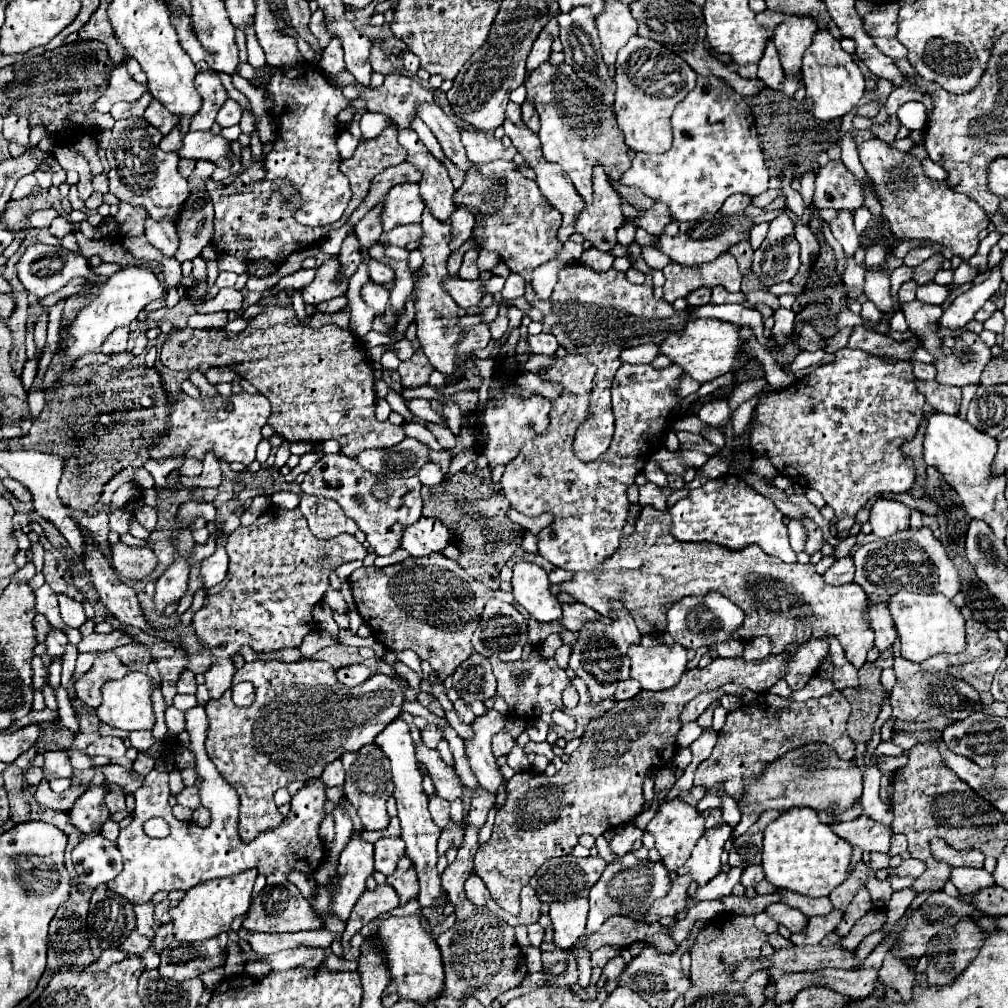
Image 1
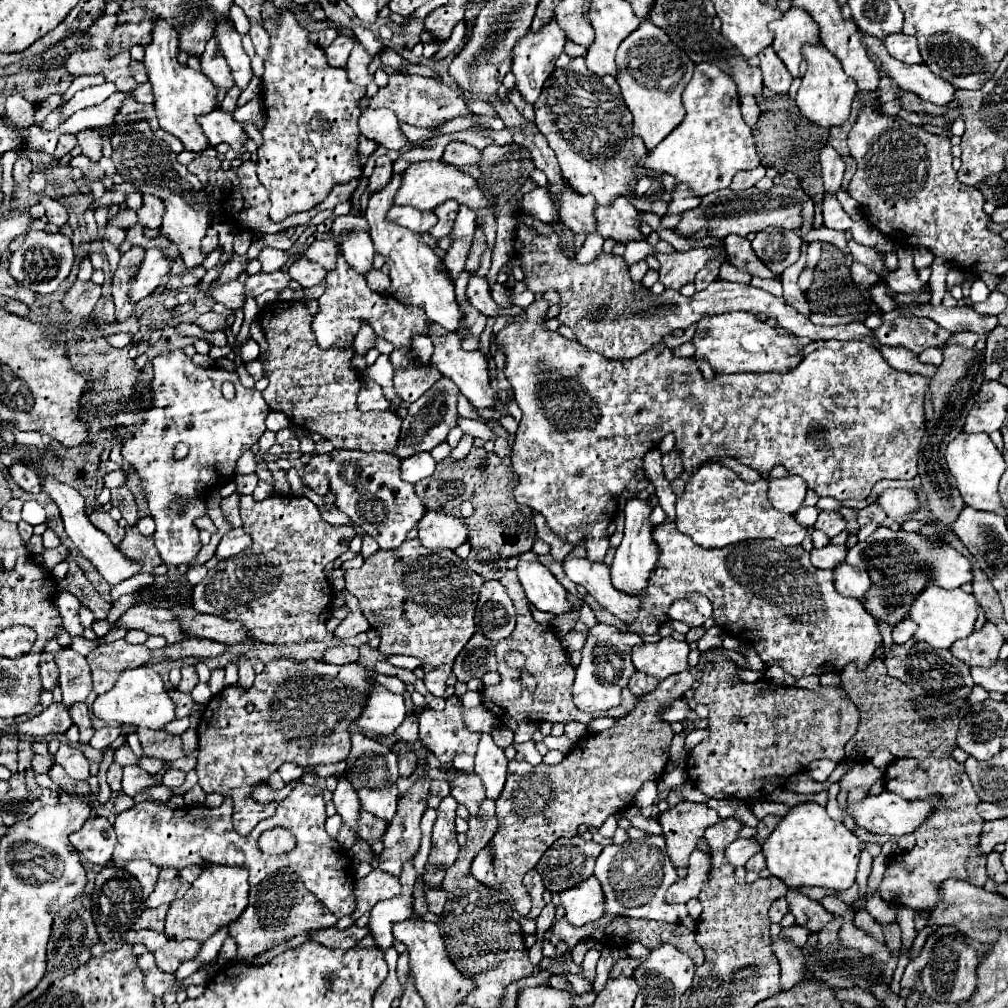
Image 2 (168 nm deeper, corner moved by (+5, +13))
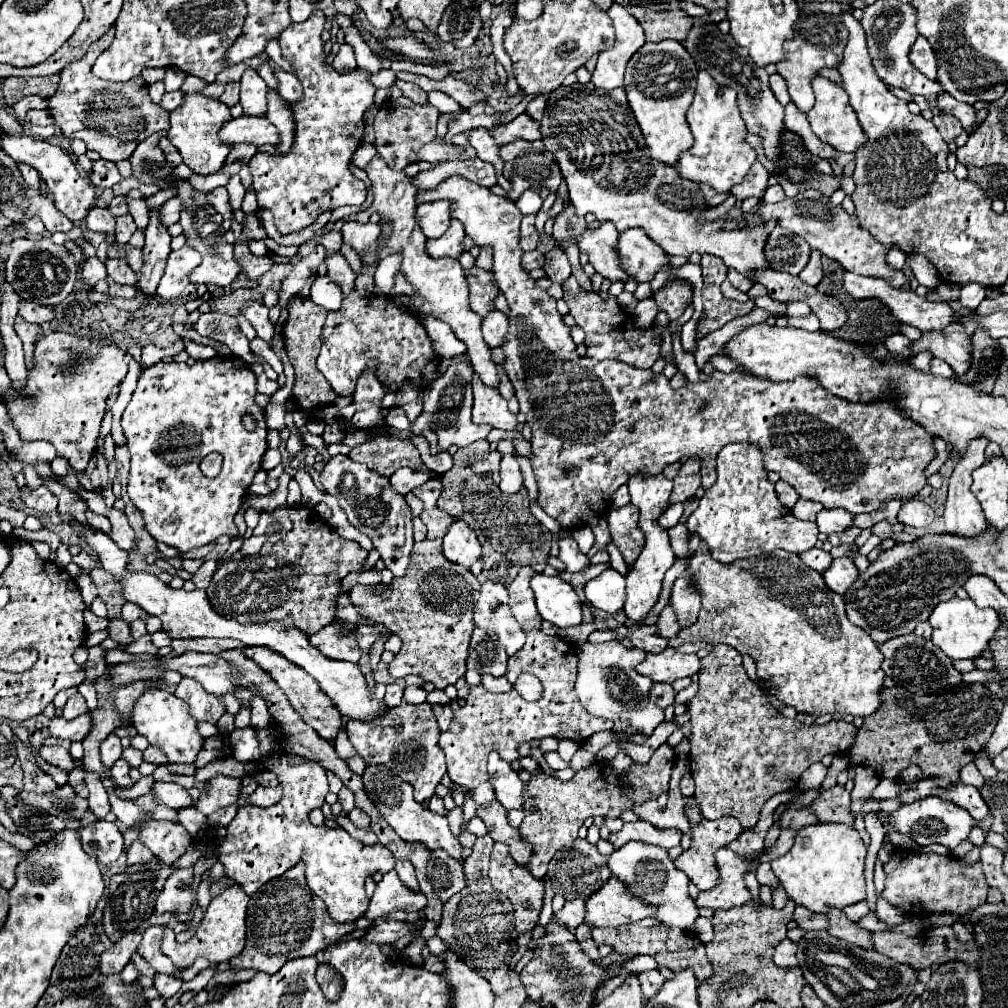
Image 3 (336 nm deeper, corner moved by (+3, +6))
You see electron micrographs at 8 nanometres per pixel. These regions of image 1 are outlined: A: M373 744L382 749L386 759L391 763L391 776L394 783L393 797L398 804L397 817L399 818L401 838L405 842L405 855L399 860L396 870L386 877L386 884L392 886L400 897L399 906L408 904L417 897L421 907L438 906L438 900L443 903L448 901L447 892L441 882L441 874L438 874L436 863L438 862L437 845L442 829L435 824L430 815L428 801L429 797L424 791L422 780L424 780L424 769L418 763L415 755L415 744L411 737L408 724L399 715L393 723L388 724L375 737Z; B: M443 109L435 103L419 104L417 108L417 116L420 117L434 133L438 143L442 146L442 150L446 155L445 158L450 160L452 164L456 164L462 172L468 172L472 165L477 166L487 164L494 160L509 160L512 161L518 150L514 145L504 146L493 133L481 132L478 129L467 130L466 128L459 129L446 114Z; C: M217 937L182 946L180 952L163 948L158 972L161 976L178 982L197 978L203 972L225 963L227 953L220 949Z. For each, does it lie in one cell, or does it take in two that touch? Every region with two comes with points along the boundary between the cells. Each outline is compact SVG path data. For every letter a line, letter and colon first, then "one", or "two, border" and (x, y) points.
A: two, border (406, 855), (413, 864), (417, 875), (417, 897)
B: two, border (459, 129), (460, 141), (465, 150), (466, 157), (473, 163)
C: one

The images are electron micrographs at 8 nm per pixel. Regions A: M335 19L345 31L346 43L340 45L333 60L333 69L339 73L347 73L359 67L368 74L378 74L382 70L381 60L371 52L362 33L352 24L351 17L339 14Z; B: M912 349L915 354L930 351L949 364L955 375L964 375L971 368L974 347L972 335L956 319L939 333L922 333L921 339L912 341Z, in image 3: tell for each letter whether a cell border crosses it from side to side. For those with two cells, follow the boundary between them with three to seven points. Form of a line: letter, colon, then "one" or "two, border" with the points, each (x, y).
A: two, border (345, 43), (352, 48), (357, 67)
B: one

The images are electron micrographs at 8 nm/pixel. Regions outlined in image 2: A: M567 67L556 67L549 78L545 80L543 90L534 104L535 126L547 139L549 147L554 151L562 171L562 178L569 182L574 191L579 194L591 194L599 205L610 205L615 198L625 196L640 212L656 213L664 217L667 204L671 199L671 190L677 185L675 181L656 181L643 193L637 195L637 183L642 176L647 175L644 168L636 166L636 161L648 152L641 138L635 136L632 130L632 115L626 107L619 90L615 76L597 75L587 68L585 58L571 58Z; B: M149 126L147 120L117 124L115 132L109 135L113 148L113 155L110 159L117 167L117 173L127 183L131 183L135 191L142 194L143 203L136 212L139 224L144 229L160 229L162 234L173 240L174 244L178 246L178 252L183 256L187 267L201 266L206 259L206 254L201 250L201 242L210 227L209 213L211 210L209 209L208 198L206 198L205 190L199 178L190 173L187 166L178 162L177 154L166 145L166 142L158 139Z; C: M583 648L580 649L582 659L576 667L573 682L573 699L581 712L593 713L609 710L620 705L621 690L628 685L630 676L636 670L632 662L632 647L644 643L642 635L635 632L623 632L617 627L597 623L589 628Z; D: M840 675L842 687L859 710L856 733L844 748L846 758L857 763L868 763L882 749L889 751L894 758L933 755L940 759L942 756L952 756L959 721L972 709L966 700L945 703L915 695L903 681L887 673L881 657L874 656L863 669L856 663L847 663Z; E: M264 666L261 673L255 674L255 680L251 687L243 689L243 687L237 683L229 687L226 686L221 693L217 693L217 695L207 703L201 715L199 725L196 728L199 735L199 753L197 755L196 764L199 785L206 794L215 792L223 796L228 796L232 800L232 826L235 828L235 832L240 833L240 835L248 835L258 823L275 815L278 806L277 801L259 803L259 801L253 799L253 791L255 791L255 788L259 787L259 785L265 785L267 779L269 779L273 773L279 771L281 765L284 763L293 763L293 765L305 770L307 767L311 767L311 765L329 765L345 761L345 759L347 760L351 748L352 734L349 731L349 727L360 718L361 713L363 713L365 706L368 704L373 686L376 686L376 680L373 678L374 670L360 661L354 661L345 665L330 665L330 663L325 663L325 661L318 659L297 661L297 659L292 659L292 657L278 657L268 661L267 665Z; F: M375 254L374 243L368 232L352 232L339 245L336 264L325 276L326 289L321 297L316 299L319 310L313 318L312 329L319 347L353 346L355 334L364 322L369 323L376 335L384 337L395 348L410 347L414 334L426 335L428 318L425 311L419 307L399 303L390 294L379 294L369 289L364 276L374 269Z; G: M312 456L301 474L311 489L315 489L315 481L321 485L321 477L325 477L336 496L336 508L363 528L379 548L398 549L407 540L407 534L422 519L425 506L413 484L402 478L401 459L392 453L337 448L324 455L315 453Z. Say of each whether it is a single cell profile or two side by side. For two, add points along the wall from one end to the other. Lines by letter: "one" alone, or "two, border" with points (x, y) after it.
A: one
B: two, border (142, 194), (153, 194), (163, 205), (160, 228)
C: one
D: one
E: one
F: two, border (340, 249), (344, 260), (363, 277)
G: one

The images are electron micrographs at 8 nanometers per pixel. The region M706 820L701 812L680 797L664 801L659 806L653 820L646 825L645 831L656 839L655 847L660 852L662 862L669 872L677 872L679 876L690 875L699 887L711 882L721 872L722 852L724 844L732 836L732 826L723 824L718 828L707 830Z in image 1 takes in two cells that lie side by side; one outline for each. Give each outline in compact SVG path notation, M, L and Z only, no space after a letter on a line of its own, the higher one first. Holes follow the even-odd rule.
M677 797L664 801L659 806L653 820L646 825L644 830L656 839L656 850L660 852L662 862L667 870L677 872L681 866L686 864L686 861L692 855L692 850L696 847L696 843L706 833L705 823L704 816L695 808L695 805L690 805L690 803L688 804L680 800L680 797Z
M723 824L718 828L706 830L696 843L692 855L684 866L677 870L679 876L690 875L699 887L711 882L721 872L724 844L732 836L732 826Z

